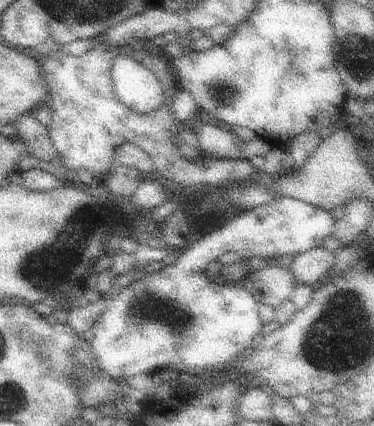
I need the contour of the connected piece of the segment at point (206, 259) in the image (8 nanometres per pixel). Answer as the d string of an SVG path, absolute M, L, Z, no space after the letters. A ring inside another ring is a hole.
M257 170L253 180L271 192L271 200L267 204L245 210L243 214L235 216L231 222L221 226L217 232L209 232L207 236L197 240L187 252L175 254L177 258L175 264L133 280L127 288L123 288L117 294L103 296L105 310L91 326L87 340L93 348L95 362L99 364L101 372L107 378L127 380L139 374L157 374L159 370L175 370L177 374L187 372L189 376L211 372L211 370L217 370L219 364L225 364L225 362L229 364L233 358L245 356L251 348L253 338L257 338L257 334L267 332L269 326L261 322L255 300L241 286L209 282L205 276L207 264L215 262L215 258L223 256L225 252L235 252L235 254L245 252L245 254L251 254L253 258L263 258L267 262L275 262L279 258L291 260L293 256L307 252L311 248L323 248L323 240L327 236L335 236L337 220L331 218L331 212L327 210L315 208L311 204L287 198L287 196L279 196L273 188L275 180L271 180L263 170Z

